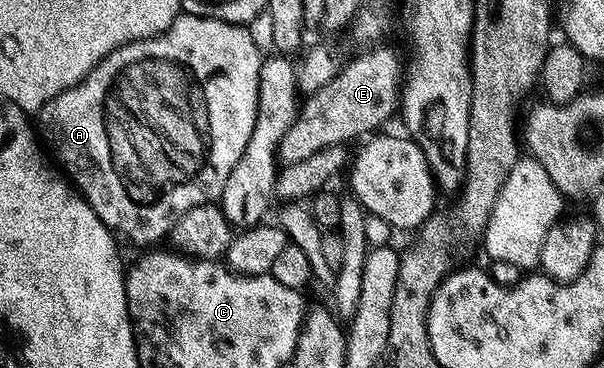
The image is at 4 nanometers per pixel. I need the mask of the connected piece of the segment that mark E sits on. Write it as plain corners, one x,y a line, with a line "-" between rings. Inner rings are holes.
383,45
364,49
367,51
357,55
348,66
344,65
333,76
333,80
325,84
325,88
317,88
317,92
302,99
299,117
279,141
277,158
283,166
297,164
314,156
316,152
321,152
321,148
343,146
354,138
362,139
386,127
383,125
394,114
396,117
401,106
401,83
405,78
405,66
402,61
399,63
399,54
393,47

